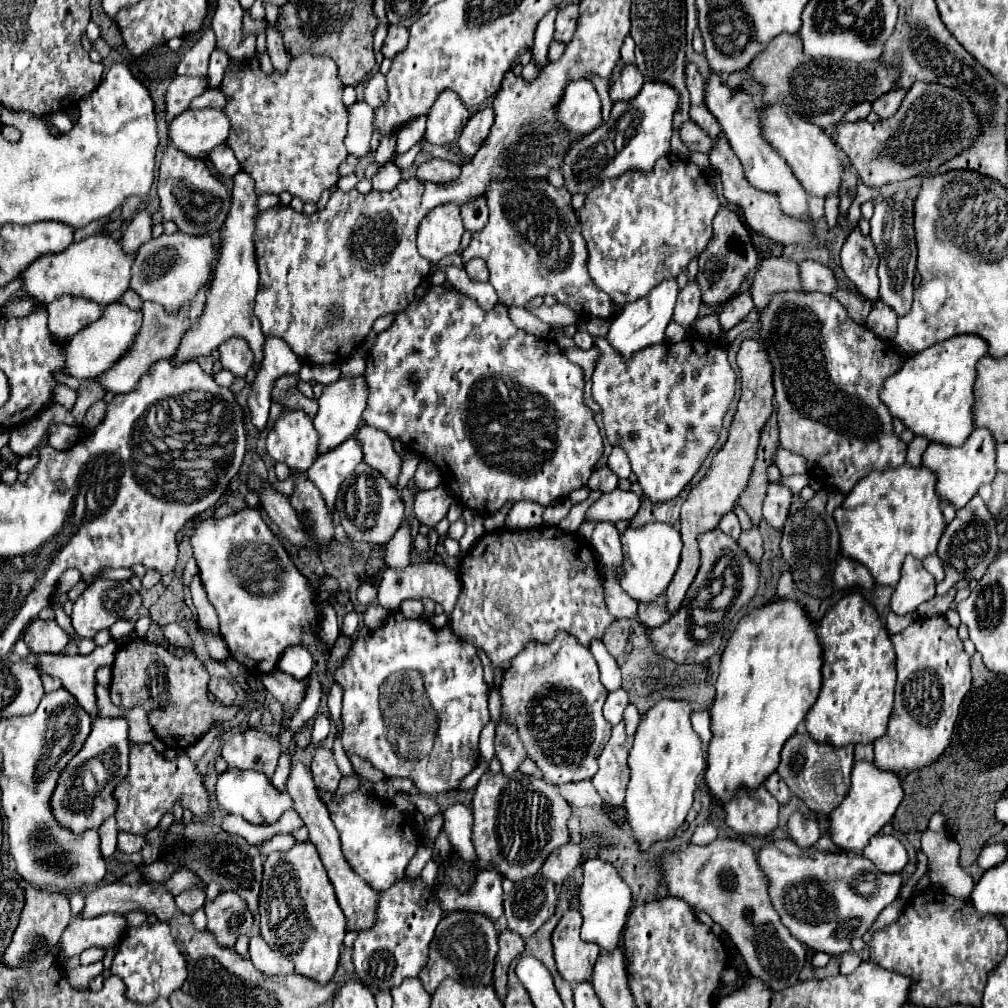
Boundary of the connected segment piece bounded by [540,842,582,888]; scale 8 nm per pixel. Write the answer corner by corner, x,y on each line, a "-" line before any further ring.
568,842
562,848
554,850
546,858
540,874
542,876
548,876
550,880
554,880
554,884
560,888
564,884
564,880
572,874
572,870
578,866
580,858
582,858
582,848

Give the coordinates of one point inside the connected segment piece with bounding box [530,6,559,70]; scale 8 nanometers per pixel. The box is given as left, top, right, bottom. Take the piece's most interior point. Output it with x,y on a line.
546,28

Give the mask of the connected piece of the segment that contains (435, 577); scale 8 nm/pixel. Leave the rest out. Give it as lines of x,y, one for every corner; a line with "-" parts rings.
430,561
422,564
412,564
404,572
394,572
394,570
384,570
382,572
382,578
380,578
380,584
378,584
378,604
388,612
396,612
400,608
402,600
432,598
443,606
444,614
447,616
449,623
461,588
460,576
456,572
452,572
450,568
446,568
443,562
434,563

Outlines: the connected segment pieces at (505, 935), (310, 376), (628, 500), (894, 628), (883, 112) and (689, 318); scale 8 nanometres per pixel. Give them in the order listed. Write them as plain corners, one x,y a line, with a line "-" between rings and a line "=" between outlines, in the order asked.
504,930
500,932
500,938
498,938
498,944
500,944
500,950
498,950
498,956
496,956
496,968
494,968
494,990
498,994
500,1000
506,998
506,984
508,984
508,966
514,958
518,958
524,950
524,940
516,934
516,932
510,932
510,930
=
308,364
302,366
302,380
304,382
316,380
316,382
328,386
328,384
334,384
338,378
340,378
338,366
308,366
=
616,488
614,492
608,492
600,500
596,500
588,508
584,520
610,520
610,522
630,520
638,512
638,508
640,508
640,496
636,496
632,490
=
890,612
886,616
886,630
890,634
898,634
902,632
906,626
910,626
916,620
916,614
906,614
906,616
896,616
894,612
=
894,88
894,90
886,92
886,96
880,96
878,100
874,100
874,102
872,102
872,108
874,108
874,112
876,112
882,120
886,120
886,118
890,118
890,116
898,110
900,102
904,100
904,96
906,96
906,90
=
690,280
686,284
686,288
682,288
678,294
678,302
676,302
672,320
678,322
680,326
690,326
698,316
700,302
702,300
700,300
700,292
698,292
698,282

